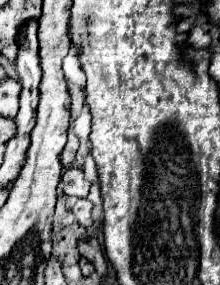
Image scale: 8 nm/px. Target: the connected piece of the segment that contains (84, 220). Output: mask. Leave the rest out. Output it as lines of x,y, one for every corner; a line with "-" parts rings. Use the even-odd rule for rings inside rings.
77,200
75,206
71,208
71,212
77,216
79,224
83,228
89,228
93,224
93,216
91,216
91,210
93,210
93,204
89,200

